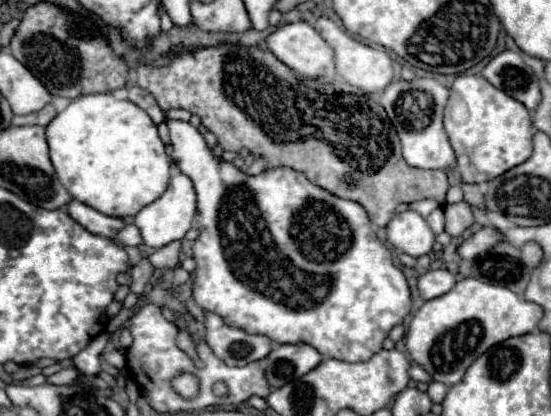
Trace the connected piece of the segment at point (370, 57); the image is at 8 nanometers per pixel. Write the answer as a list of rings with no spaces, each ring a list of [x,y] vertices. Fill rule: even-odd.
[[[320,17],[316,21],[316,31],[324,37],[324,41],[328,41],[328,45],[334,49],[334,57],[336,57],[336,69],[338,69],[338,75],[358,87],[362,93],[370,95],[374,91],[384,91],[392,77],[394,77],[394,69],[392,69],[392,59],[388,57],[386,51],[380,51],[380,49],[372,49],[356,39],[352,39],[344,29],[340,29],[332,19],[328,17]]]

